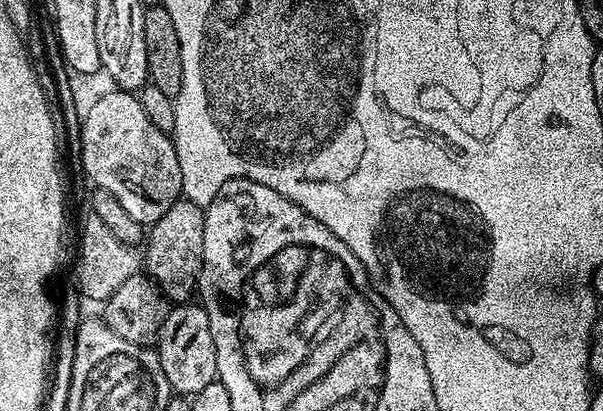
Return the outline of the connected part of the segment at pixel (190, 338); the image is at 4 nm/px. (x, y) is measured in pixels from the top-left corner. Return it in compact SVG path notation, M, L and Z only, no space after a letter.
M176 303L165 312L158 352L164 378L170 383L173 394L194 395L211 381L217 380L214 335L210 331L210 319L203 304Z

